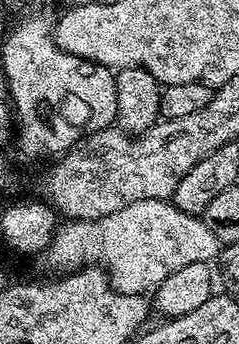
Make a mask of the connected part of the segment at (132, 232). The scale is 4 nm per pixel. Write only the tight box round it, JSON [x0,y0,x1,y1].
[50,200,219,296]

